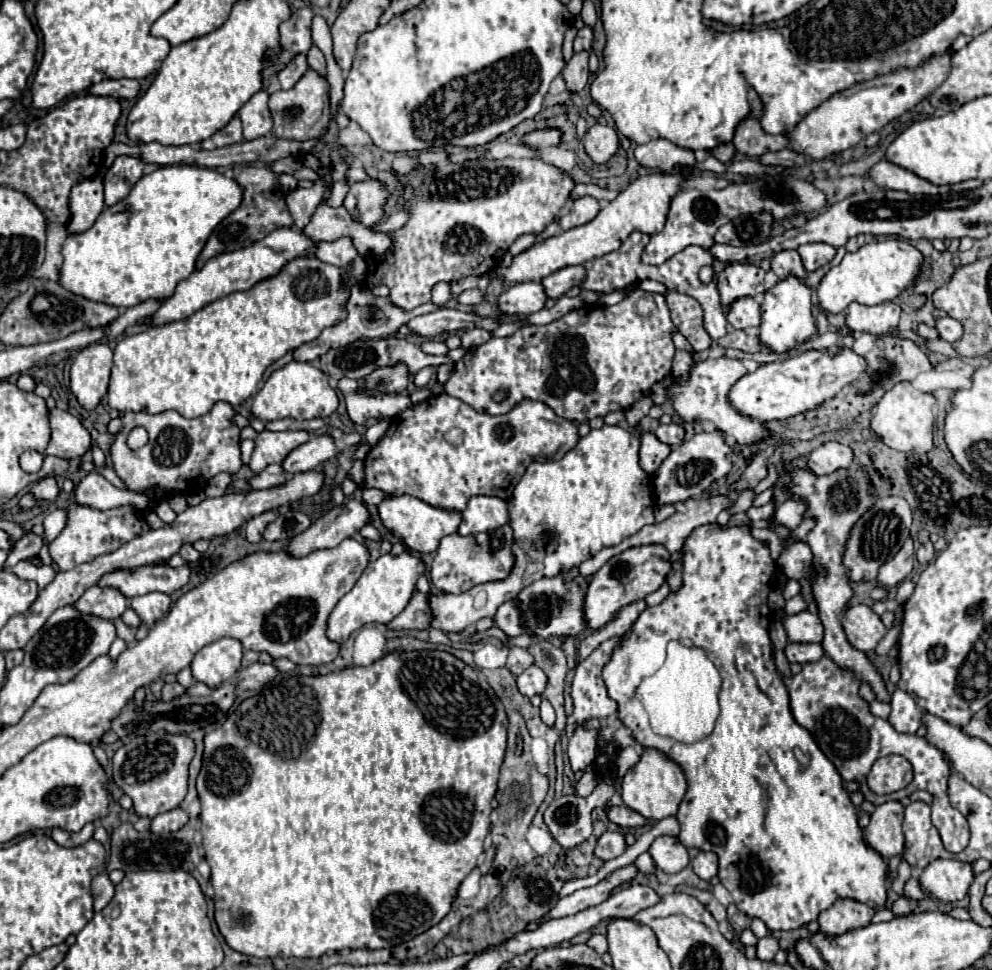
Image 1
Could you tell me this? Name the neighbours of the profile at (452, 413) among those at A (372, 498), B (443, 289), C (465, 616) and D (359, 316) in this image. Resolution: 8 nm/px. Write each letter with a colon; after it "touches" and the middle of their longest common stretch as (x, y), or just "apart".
A: touches (378, 489)
B: apart
C: touches (542, 460)
D: apart

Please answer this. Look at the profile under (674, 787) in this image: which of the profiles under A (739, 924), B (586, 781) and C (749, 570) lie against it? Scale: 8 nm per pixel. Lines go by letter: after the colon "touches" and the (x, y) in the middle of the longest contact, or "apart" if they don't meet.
A: apart
B: apart
C: touches (680, 769)

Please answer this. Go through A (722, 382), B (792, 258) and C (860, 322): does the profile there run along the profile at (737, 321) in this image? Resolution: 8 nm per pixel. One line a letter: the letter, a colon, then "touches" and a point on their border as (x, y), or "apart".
A: apart
B: apart
C: apart

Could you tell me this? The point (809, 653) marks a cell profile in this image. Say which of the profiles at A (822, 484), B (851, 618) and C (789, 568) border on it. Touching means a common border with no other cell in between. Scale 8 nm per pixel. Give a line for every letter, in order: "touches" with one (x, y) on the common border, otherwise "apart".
A: touches (822, 648)
B: apart
C: apart

